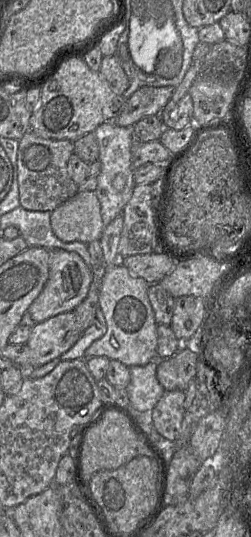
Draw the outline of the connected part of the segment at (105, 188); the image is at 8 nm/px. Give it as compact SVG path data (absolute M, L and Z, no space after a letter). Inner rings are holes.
M104 122L94 130L99 146L101 172L97 176L95 194L100 202L100 212L104 227L123 211L130 200L134 187L134 169L132 164L132 128L121 127L114 122Z

